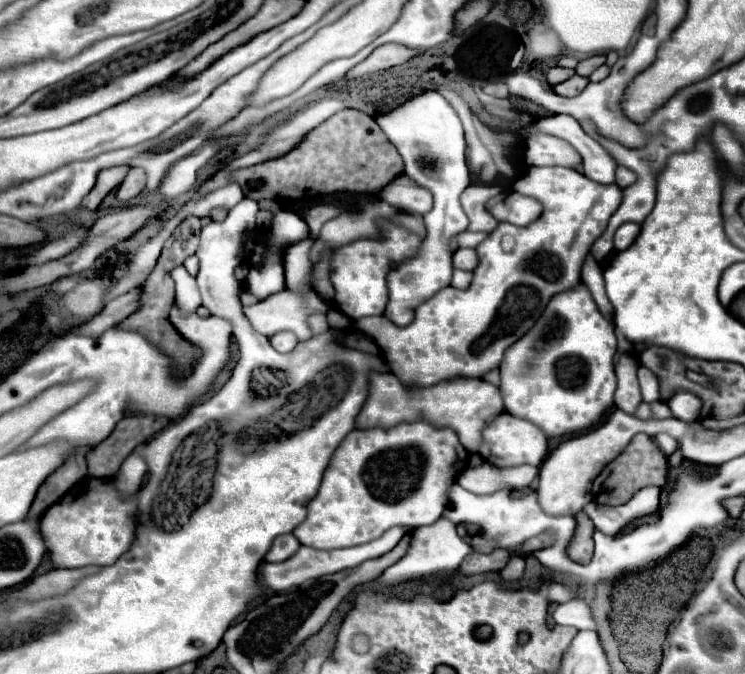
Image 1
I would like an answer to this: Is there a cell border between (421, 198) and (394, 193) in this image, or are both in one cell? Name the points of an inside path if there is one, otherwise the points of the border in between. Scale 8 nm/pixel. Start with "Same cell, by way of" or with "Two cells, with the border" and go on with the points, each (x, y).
Same cell, by way of (409, 191)

